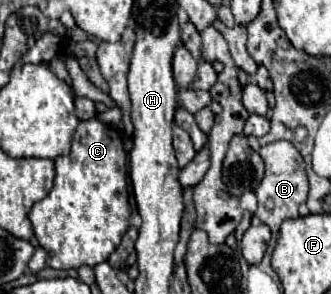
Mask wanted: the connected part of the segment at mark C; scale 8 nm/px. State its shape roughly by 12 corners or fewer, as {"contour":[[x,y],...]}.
{"contour":[[82,120],[28,214],[46,264],[106,262],[130,226],[122,136]]}

